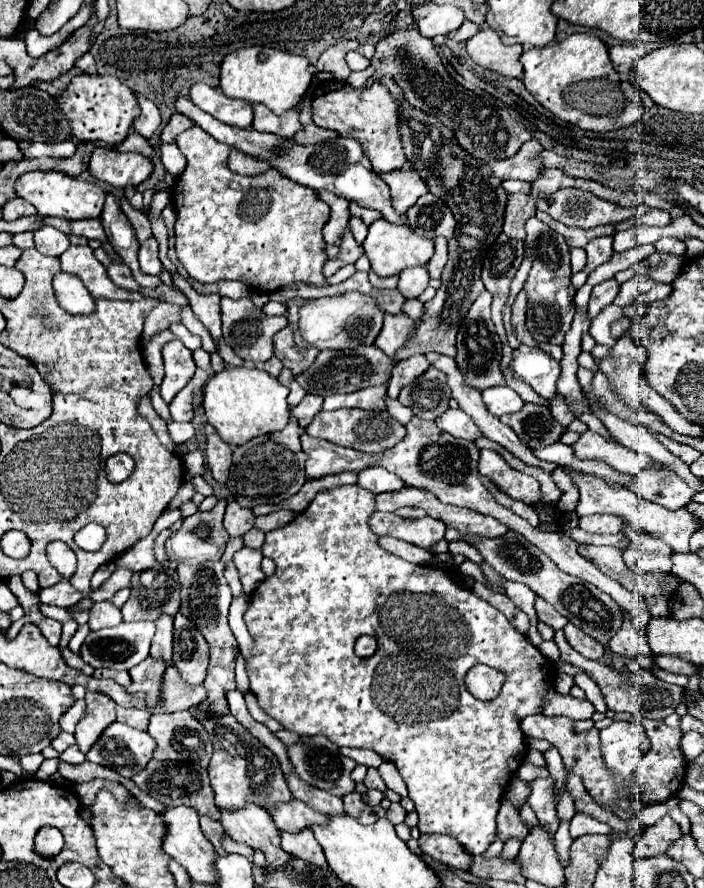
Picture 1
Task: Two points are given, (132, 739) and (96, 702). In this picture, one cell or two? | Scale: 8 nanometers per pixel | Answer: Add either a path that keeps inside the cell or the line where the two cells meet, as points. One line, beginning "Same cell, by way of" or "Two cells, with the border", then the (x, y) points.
Two cells, with the border (86, 753), (99, 739), (103, 730), (116, 721)

